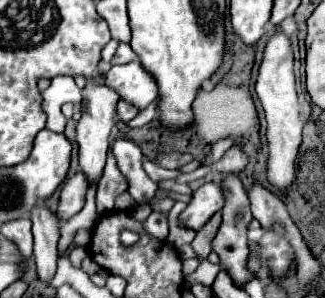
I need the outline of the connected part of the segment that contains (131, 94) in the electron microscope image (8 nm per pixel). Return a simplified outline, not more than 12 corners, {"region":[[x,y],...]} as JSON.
{"region":[[138,60],[112,66],[106,82],[140,110],[158,84]]}

